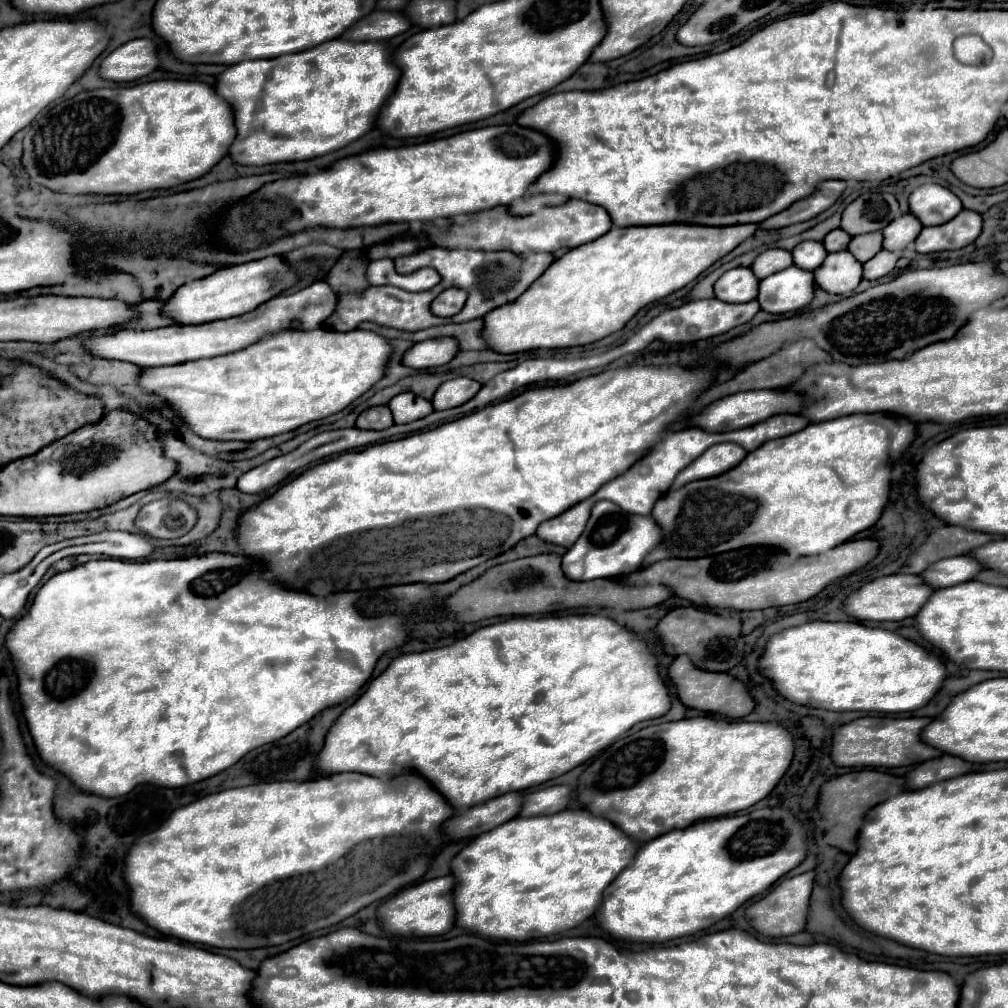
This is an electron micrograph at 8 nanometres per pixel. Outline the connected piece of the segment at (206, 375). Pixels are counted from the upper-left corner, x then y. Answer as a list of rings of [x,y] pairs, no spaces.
[[[372,330],[278,332],[232,354],[148,368],[140,386],[170,400],[198,436],[250,442],[344,410],[384,378],[390,354],[390,342]]]

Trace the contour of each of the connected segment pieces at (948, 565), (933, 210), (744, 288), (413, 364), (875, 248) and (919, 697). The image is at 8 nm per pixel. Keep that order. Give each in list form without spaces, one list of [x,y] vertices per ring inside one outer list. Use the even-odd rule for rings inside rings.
[[[956,556],[956,558],[946,558],[946,560],[938,560],[930,564],[924,572],[920,572],[920,578],[924,578],[924,582],[928,582],[930,586],[948,588],[960,582],[972,580],[974,574],[980,570],[982,566],[974,558]]]
[[[924,184],[916,188],[910,198],[910,214],[914,214],[922,226],[940,226],[950,222],[962,210],[962,202],[948,188],[938,184]]]
[[[734,268],[716,280],[714,292],[722,302],[750,302],[758,294],[758,278],[750,268]]]
[[[434,338],[434,340],[424,340],[414,344],[404,354],[402,362],[404,366],[424,370],[424,368],[448,364],[458,352],[460,352],[460,344],[456,338]]]
[[[870,232],[864,236],[854,236],[848,244],[848,250],[858,262],[868,262],[868,258],[874,258],[882,250],[882,234]]]
[[[808,622],[772,634],[758,660],[758,670],[772,682],[772,688],[786,700],[820,710],[860,710],[880,714],[912,712],[930,702],[946,678],[944,664],[922,646],[882,628],[868,628],[858,622]]]

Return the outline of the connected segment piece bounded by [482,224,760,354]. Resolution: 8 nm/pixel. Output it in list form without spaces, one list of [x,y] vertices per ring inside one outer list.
[[[672,224],[672,226],[632,226],[618,228],[612,226],[608,234],[594,242],[578,246],[564,256],[560,256],[516,302],[500,306],[484,316],[482,336],[488,348],[512,354],[534,348],[568,348],[584,346],[602,340],[626,326],[626,322],[646,304],[666,298],[668,294],[684,288],[696,280],[704,270],[708,270],[716,260],[732,252],[738,244],[748,240],[760,230],[758,224],[744,226],[692,226],[692,224]]]

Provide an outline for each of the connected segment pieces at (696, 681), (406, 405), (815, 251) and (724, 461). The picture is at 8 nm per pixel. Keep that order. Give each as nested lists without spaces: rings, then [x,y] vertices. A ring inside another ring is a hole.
[[[688,656],[674,658],[674,662],[668,668],[668,678],[676,686],[676,694],[686,708],[694,708],[694,710],[700,710],[706,714],[728,718],[728,720],[744,718],[746,714],[750,714],[754,710],[754,700],[750,698],[746,686],[740,680],[736,680],[734,676],[730,676],[726,672],[700,670],[692,664],[692,660]]]
[[[402,392],[396,398],[392,398],[392,402],[388,402],[388,408],[392,410],[394,422],[396,424],[408,424],[414,420],[420,420],[428,414],[434,412],[432,402],[412,394],[412,392]]]
[[[800,242],[794,250],[792,250],[792,258],[794,258],[794,264],[800,266],[802,270],[816,270],[824,258],[826,258],[826,250],[822,246],[822,242]]]
[[[716,444],[710,446],[696,462],[692,462],[684,472],[680,472],[672,484],[672,488],[682,488],[688,482],[714,478],[724,474],[728,468],[737,466],[746,456],[747,452],[738,444]]]

